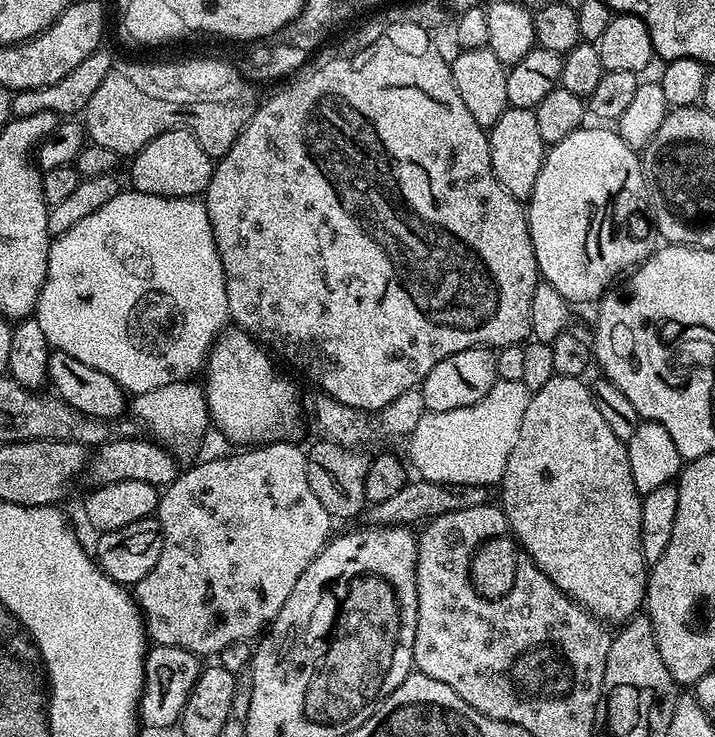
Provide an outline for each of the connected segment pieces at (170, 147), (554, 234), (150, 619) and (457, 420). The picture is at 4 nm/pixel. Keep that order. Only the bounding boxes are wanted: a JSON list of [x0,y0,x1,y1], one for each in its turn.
[[128,128,214,197],[526,126,658,305],[134,438,334,658],[406,379,532,488]]

